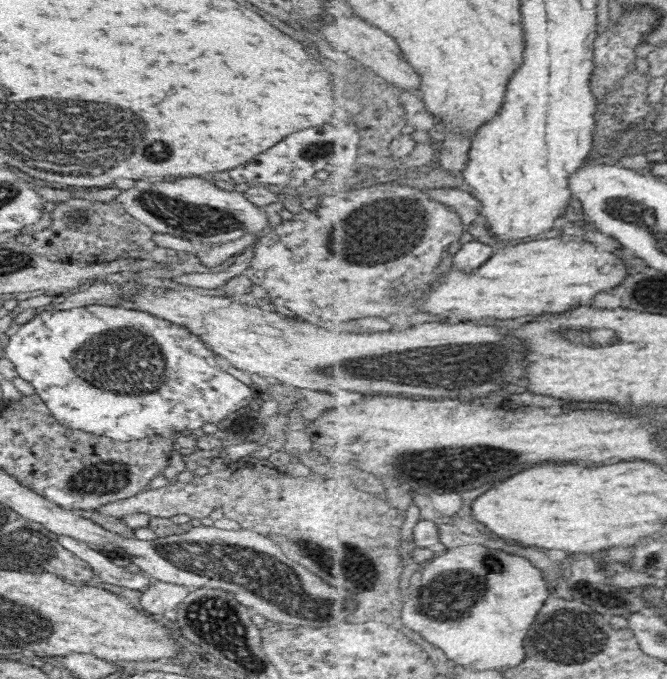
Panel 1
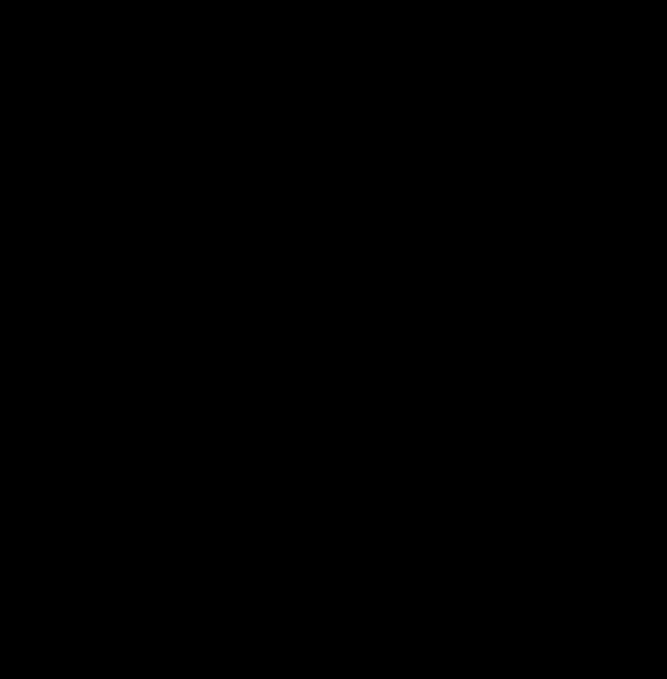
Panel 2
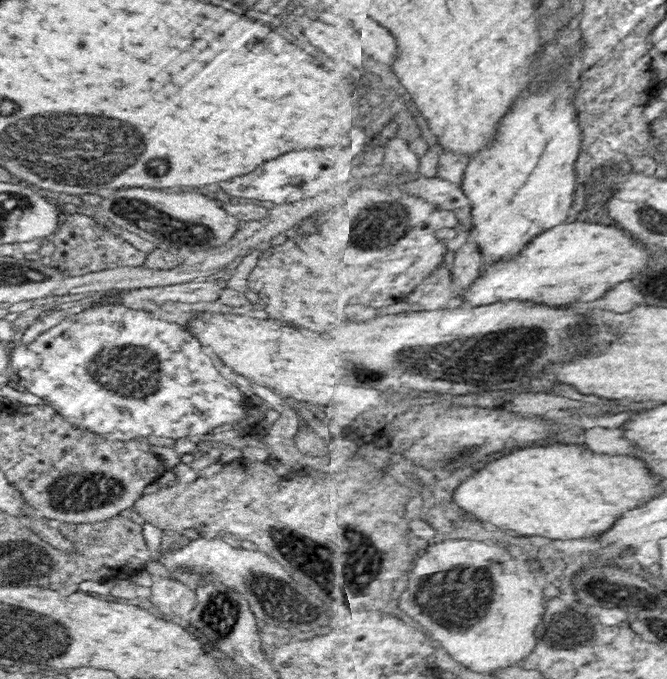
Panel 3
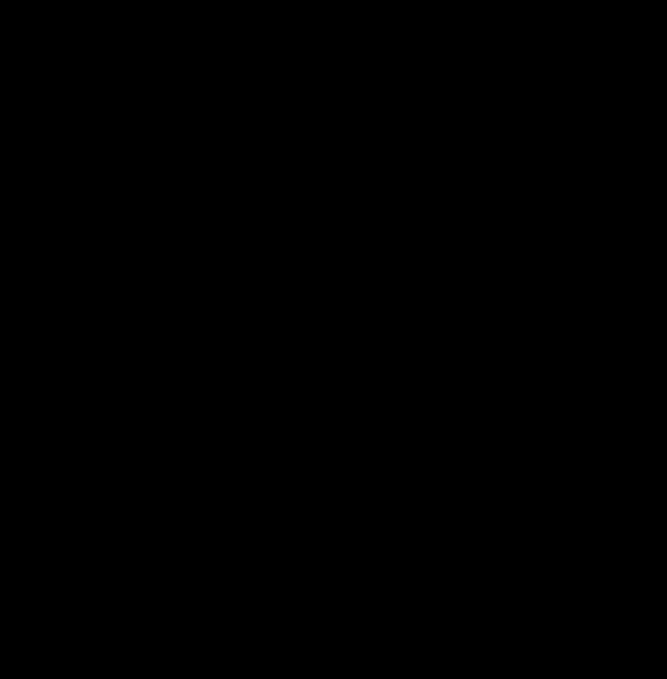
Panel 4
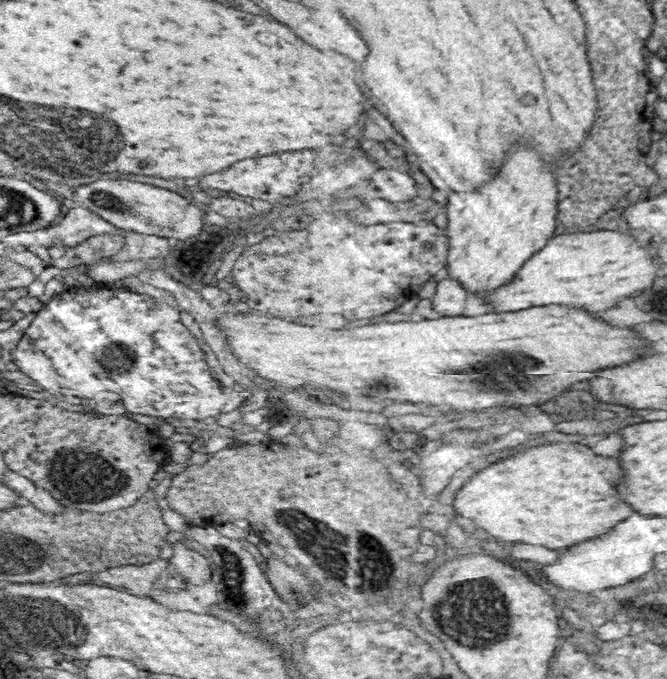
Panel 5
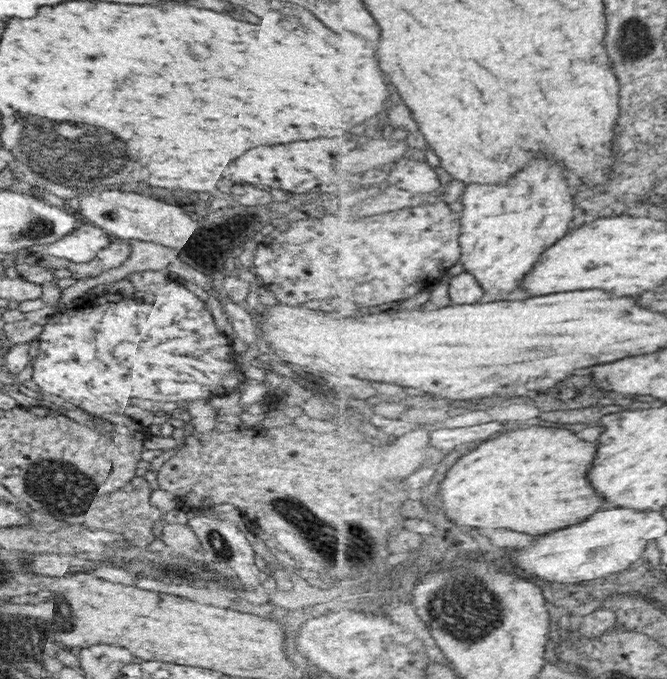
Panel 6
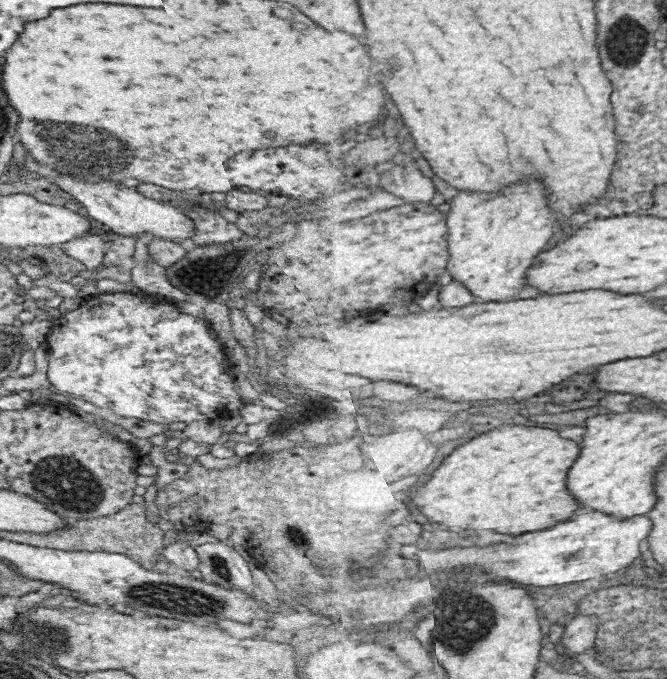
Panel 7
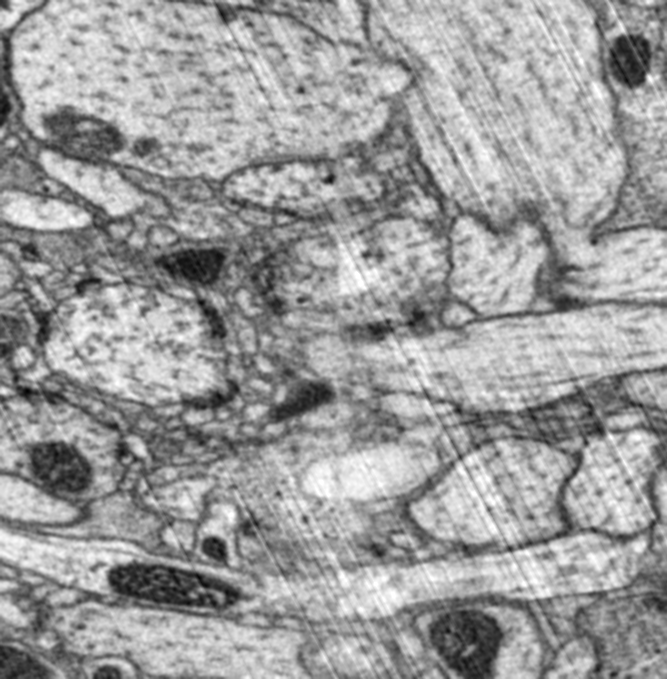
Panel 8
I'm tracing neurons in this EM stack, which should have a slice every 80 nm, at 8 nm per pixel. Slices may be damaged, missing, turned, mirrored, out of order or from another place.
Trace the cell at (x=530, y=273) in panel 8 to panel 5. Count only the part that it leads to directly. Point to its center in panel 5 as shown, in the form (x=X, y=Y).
(x=492, y=233)

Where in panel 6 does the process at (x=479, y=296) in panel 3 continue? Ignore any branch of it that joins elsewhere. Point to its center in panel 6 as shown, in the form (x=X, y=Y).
(x=629, y=256)

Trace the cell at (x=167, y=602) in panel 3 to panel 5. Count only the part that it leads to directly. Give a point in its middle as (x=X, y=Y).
(x=195, y=568)

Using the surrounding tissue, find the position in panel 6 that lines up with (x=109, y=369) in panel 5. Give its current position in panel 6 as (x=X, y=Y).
(x=119, y=382)

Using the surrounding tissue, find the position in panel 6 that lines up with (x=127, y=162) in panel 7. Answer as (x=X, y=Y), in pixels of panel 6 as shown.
(x=118, y=163)

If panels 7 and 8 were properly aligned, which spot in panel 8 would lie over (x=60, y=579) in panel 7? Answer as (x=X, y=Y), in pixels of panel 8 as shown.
(x=55, y=566)

